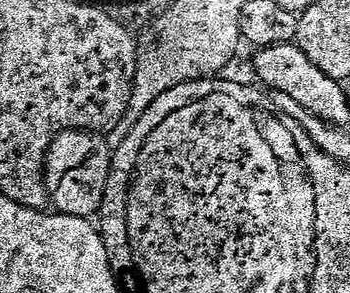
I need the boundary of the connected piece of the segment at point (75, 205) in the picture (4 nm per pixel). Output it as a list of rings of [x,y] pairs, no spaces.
[[[80,132],[72,137],[56,139],[54,146],[57,151],[72,149],[73,154],[60,154],[56,159],[53,157],[46,166],[46,174],[51,182],[50,202],[59,213],[89,220],[99,215],[102,192],[106,192],[106,176],[110,176],[113,151],[113,147],[107,146],[100,138],[103,137],[92,132]]]

